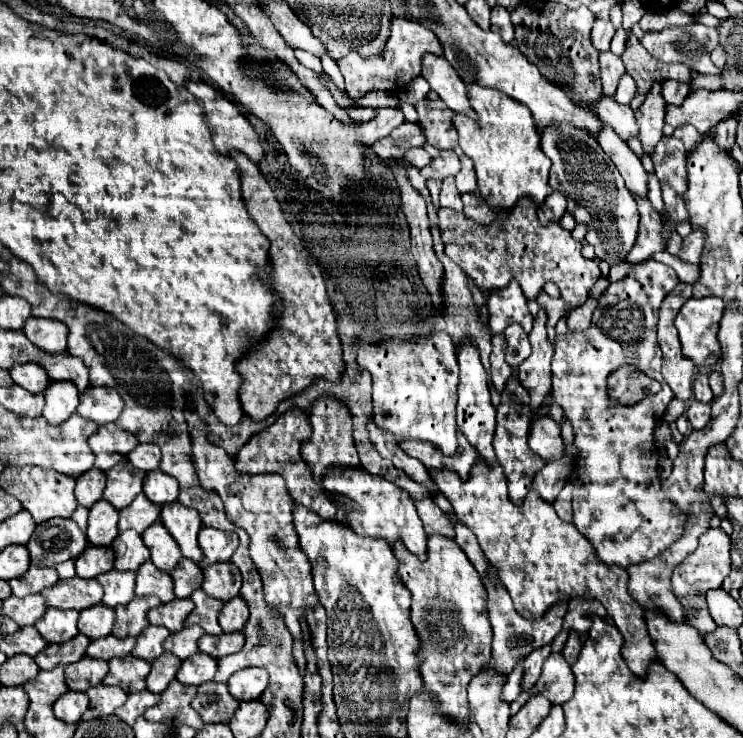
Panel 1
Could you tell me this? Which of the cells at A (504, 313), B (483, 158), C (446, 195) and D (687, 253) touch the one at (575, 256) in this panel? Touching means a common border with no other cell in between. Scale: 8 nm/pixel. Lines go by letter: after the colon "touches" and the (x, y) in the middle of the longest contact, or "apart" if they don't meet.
A: touches (507, 285)
B: touches (525, 197)
C: touches (450, 208)
D: apart

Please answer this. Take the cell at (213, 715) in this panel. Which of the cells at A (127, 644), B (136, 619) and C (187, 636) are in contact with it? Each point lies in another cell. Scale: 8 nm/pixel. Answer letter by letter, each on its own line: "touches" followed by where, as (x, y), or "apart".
A: apart
B: apart
C: apart

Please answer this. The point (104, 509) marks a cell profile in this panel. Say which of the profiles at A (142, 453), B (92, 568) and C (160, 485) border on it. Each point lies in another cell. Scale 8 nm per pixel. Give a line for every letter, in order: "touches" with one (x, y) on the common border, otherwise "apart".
A: apart
B: touches (99, 545)
C: apart

